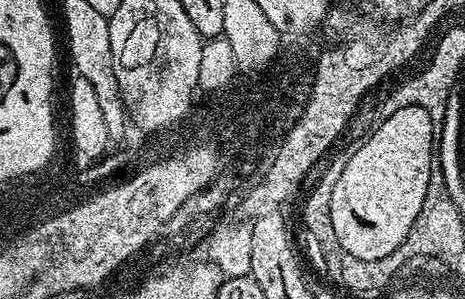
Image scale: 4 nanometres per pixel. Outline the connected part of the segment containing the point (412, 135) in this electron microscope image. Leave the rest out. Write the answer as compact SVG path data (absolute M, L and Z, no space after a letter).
M418 105L397 110L390 114L390 118L379 121L375 126L377 128L373 130L372 137L338 172L334 194L330 197L330 222L334 222L334 234L341 252L363 260L381 260L402 246L406 234L410 234L410 226L414 226L414 218L418 218L418 210L422 210L430 181L430 164L434 157L434 127L430 114Z

